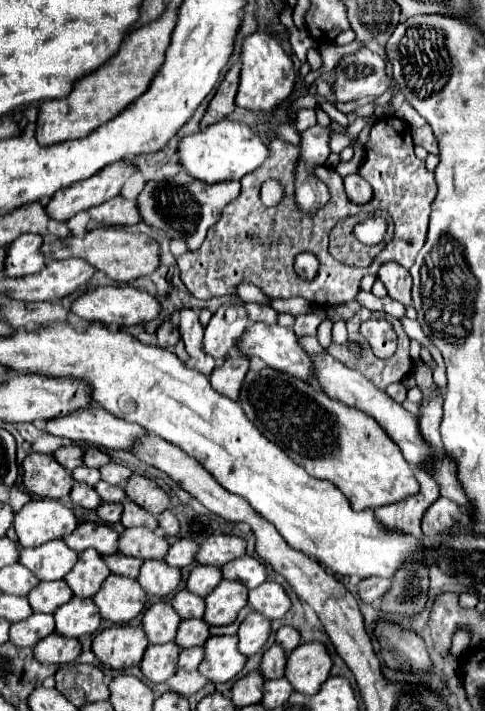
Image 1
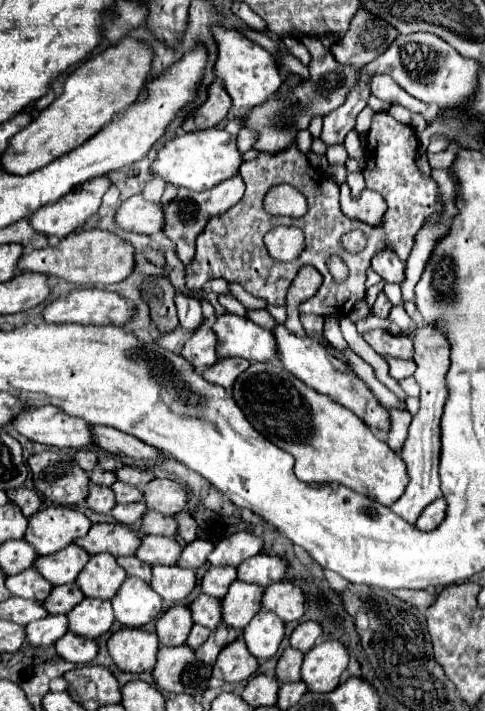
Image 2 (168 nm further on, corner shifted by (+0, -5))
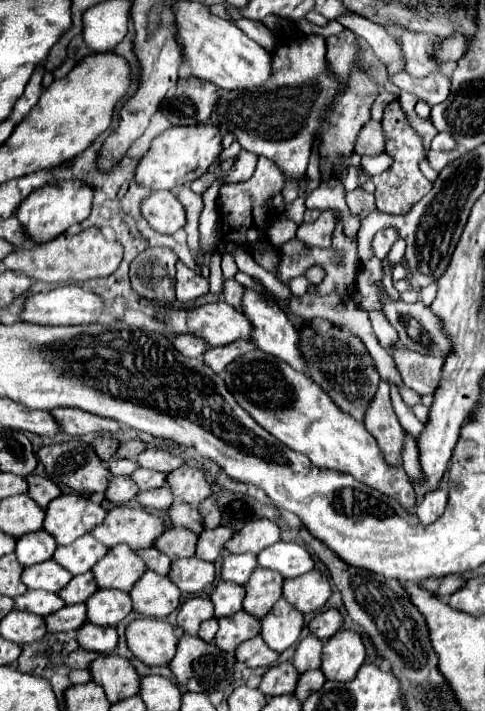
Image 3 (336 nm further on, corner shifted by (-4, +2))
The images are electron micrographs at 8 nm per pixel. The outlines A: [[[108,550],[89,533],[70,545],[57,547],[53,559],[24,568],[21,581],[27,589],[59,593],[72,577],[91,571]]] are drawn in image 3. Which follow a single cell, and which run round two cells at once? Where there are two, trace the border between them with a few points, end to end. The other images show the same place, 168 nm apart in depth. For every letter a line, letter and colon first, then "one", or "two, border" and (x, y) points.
A: two, border (53, 560), (64, 567), (75, 575)

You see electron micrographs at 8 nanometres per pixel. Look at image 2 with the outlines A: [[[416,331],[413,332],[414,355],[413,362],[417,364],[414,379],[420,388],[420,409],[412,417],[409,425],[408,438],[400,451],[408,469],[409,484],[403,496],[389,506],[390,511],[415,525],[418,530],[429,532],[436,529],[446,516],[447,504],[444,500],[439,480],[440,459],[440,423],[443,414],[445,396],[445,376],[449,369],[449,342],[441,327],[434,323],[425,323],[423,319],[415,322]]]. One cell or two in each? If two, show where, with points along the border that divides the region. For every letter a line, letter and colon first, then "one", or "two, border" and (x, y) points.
A: two, border (442, 497), (436, 498), (429, 504), (419, 514), (414, 522), (415, 524)

